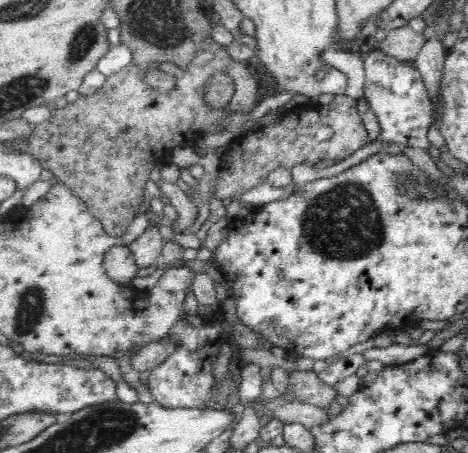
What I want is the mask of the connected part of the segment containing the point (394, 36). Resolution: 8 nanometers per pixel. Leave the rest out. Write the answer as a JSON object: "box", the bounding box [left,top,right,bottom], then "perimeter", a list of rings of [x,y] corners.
{"box":[376,24,425,63],"perimeter":[[[407,24],[388,31],[386,37],[376,45],[393,58],[413,63],[425,41],[423,33],[415,31]]]}

